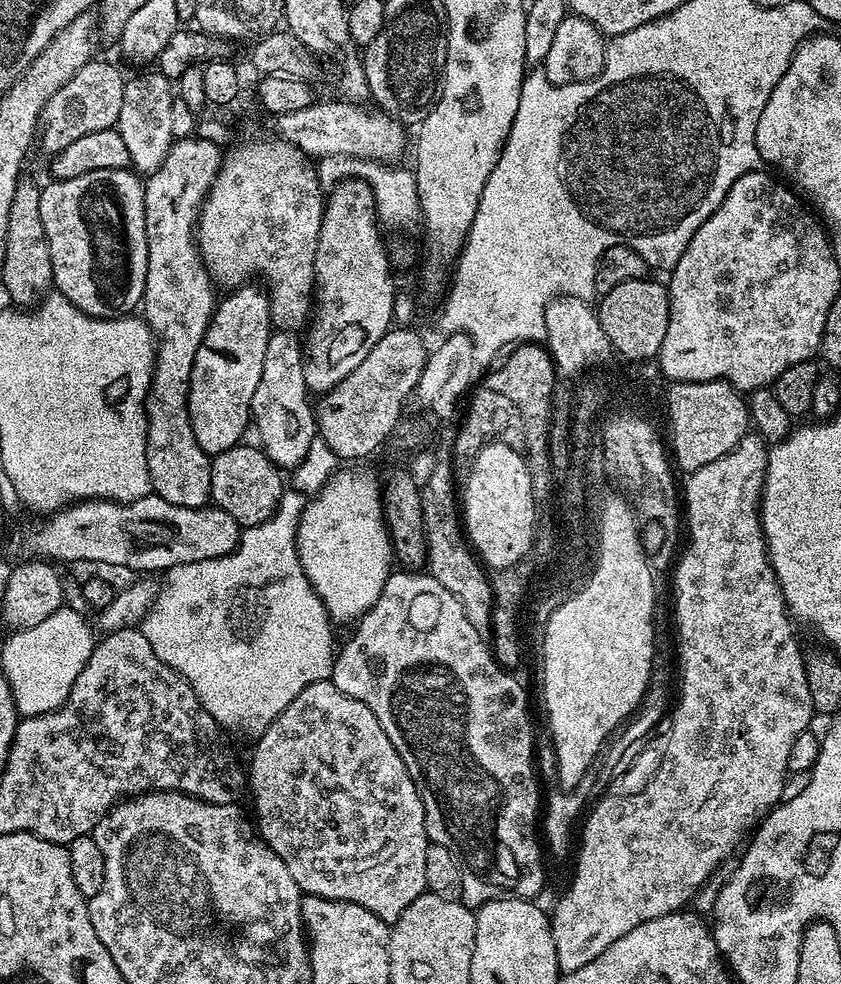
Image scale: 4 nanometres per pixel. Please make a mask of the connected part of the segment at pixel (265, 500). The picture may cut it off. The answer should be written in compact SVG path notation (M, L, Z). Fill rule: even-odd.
M241 442L235 444L230 450L222 450L222 454L211 457L212 469L210 470L210 500L213 505L222 510L226 510L226 514L230 514L230 518L234 518L239 522L241 529L253 528L262 522L266 522L275 514L276 509L280 507L280 499L286 491L286 480L282 477L281 469L276 467L276 463L264 453L264 449L255 443Z

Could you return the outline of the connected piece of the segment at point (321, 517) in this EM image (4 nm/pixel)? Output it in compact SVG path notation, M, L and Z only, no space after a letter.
M348 466L343 470L337 470L331 478L322 486L319 493L313 495L311 499L305 503L304 511L300 514L300 525L296 531L296 549L298 550L298 558L302 562L302 570L306 574L306 578L314 586L314 590L318 594L318 598L322 598L322 602L326 606L329 617L333 621L352 620L351 622L359 621L360 617L365 612L370 610L370 606L374 606L374 602L378 602L378 598L382 594L382 586L386 586L388 577L394 571L394 557L392 555L392 539L388 536L388 526L384 523L384 513L382 511L382 488L378 483L378 476L372 472L363 472L363 467Z

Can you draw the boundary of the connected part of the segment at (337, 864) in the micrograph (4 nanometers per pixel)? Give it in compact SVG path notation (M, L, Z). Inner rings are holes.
M331 679L319 680L306 686L306 690L302 690L302 694L298 694L298 698L294 698L294 702L290 702L290 706L286 706L286 710L282 710L282 714L278 714L274 722L270 722L268 729L259 736L255 744L252 765L248 764L246 768L246 784L250 790L252 787L252 802L256 806L255 827L258 829L259 839L263 840L270 850L274 850L274 854L278 854L282 862L286 862L286 870L290 870L294 882L298 882L301 893L321 896L327 900L354 902L370 910L370 914L382 918L385 924L395 924L402 910L406 910L406 906L410 906L414 898L423 896L426 891L426 850L430 841L426 834L424 803L414 786L414 778L410 778L406 762L402 762L398 750L394 750L394 742L386 738L382 722L374 718L374 710L370 710L366 702L358 702L358 698L342 694L342 690L338 690L338 686L334 686Z

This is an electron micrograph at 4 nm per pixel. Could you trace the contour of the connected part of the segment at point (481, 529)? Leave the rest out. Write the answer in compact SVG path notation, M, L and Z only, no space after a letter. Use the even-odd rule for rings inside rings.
M489 442L478 450L478 454L472 461L468 472L468 481L462 484L462 524L466 529L466 535L479 559L489 569L514 566L532 548L532 540L535 538L538 521L536 511L538 505L534 494L531 493L532 480L530 470L526 466L523 456L515 452L511 443Z

